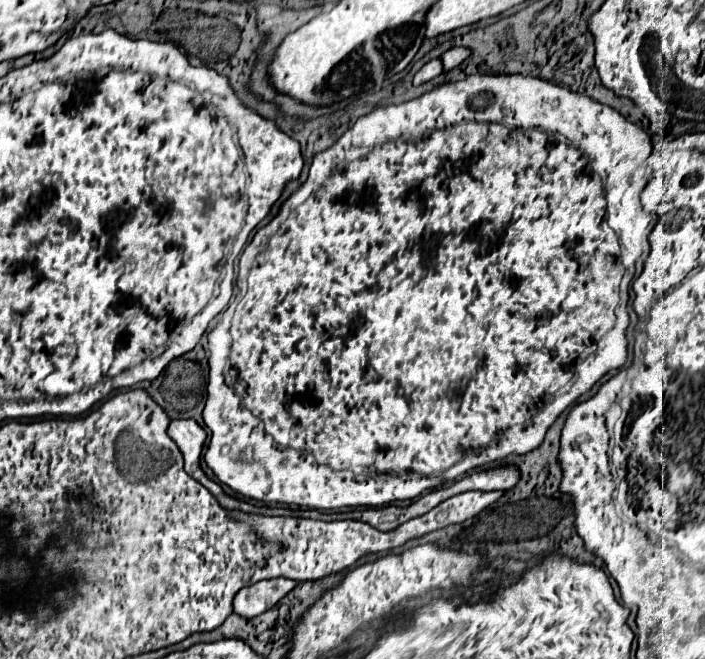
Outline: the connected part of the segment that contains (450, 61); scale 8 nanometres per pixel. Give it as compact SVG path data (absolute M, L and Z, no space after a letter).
M450 48L440 56L440 62L444 66L444 72L450 72L452 68L456 68L460 62L464 62L470 56L468 48Z

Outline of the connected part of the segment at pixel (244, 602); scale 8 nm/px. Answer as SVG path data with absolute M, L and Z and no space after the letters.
M290 578L260 580L252 586L246 586L234 596L234 612L242 618L254 618L280 602L294 586L296 582Z

